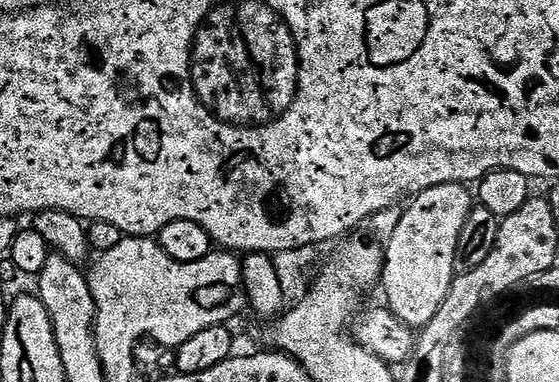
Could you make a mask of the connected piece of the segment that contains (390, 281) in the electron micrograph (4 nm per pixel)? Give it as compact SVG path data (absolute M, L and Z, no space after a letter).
M441 183L441 187L429 187L429 191L410 198L397 231L385 242L381 278L381 290L387 296L385 305L412 330L419 331L430 323L441 303L445 303L445 295L449 295L449 287L457 276L454 252L472 208L473 193L468 186Z

